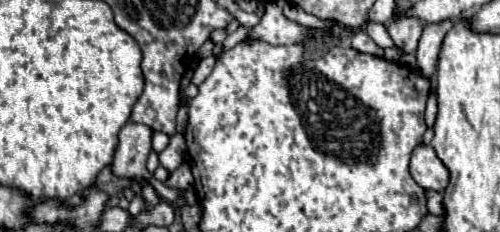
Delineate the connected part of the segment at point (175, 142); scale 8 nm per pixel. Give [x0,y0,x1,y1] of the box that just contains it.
[160,133,186,173]

